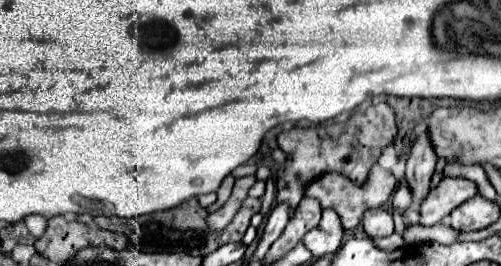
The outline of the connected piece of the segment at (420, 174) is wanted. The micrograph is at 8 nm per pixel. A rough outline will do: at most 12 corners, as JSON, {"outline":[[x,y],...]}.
{"outline":[[429,136],[413,142],[405,180],[415,204],[431,190],[437,156]]}

